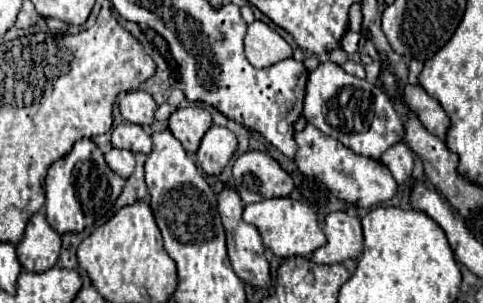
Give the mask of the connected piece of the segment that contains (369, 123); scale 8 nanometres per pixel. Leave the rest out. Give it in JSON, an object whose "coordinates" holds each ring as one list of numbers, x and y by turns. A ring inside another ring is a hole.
{"coordinates":[[325,62,319,64,317,70,309,72,307,82,307,94,305,94,305,108,303,116,309,124,317,126,321,132,337,138,341,144,351,148,355,154,367,156,367,158,379,158,387,148,401,142,405,136,403,122,399,114,395,112,389,96,377,88,375,84,369,84,367,80,361,80,357,76,345,74,337,64],[329,110,337,112,339,126,331,126,327,120]]}

